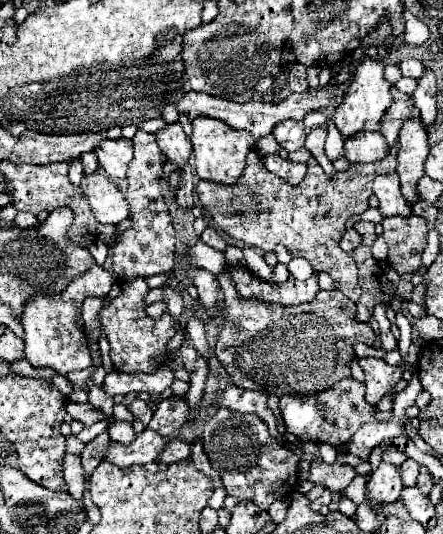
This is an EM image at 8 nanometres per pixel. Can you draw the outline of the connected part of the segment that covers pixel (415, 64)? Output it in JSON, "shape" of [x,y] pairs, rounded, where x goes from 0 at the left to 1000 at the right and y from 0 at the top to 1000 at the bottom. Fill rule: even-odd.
{"shape":[[[907,112],[903,116],[903,135],[907,142],[926,142],[926,146],[948,146],[957,135],[957,124],[948,112]]]}

